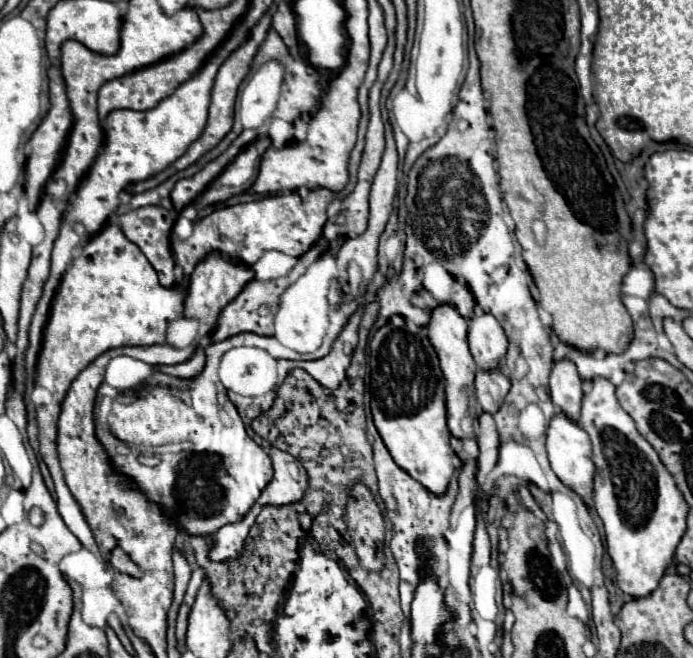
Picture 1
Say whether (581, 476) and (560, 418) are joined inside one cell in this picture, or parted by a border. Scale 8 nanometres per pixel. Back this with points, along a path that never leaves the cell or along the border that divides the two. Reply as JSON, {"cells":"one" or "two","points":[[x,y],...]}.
{"cells":"one","points":[[572,447]]}

